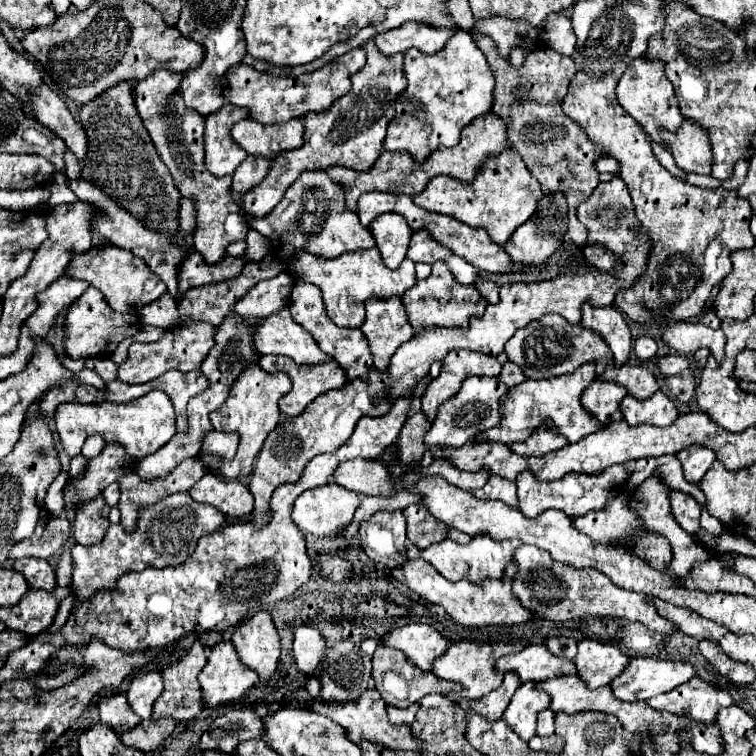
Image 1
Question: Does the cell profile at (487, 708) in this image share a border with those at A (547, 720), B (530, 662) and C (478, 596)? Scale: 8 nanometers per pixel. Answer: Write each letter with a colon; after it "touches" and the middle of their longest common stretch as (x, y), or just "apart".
A: apart
B: touches (516, 673)
C: apart

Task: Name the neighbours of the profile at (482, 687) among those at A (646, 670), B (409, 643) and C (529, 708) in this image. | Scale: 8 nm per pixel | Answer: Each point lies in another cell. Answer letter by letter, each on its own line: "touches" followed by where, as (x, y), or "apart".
A: apart
B: touches (440, 656)
C: apart

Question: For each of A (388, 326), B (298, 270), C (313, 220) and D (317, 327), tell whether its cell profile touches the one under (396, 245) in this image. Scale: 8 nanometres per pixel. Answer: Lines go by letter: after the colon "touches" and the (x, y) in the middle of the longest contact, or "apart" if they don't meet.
A: apart
B: touches (385, 263)
C: touches (372, 235)
D: apart

